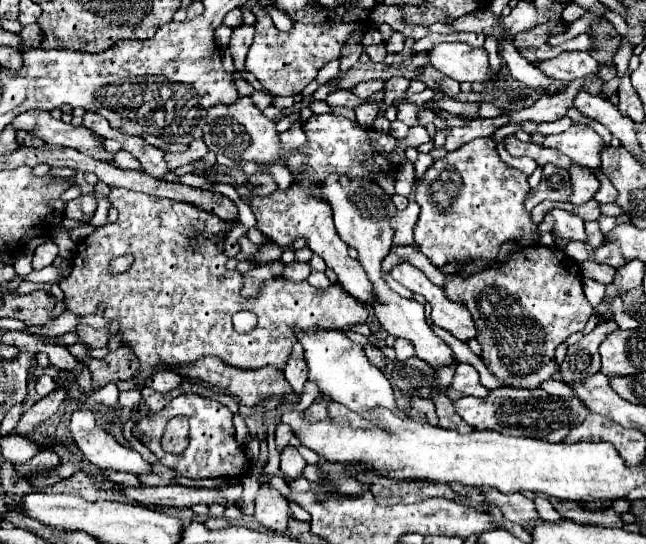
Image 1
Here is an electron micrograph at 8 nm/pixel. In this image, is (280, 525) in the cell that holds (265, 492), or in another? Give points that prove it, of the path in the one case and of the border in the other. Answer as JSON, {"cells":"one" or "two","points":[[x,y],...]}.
{"cells":"one","points":[[281,524]]}

